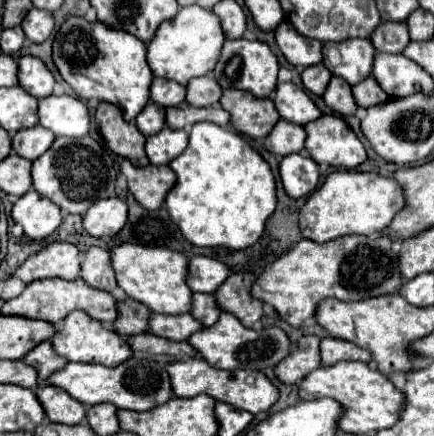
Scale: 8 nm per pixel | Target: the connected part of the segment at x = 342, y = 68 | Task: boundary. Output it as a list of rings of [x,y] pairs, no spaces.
[[[348,38],[348,40],[342,40],[342,42],[332,42],[328,46],[330,48],[334,46],[342,54],[342,60],[340,60],[338,66],[332,66],[328,62],[328,58],[324,58],[324,64],[328,66],[328,70],[334,76],[344,78],[352,86],[370,76],[374,54],[376,54],[370,40],[366,40],[366,38]]]

